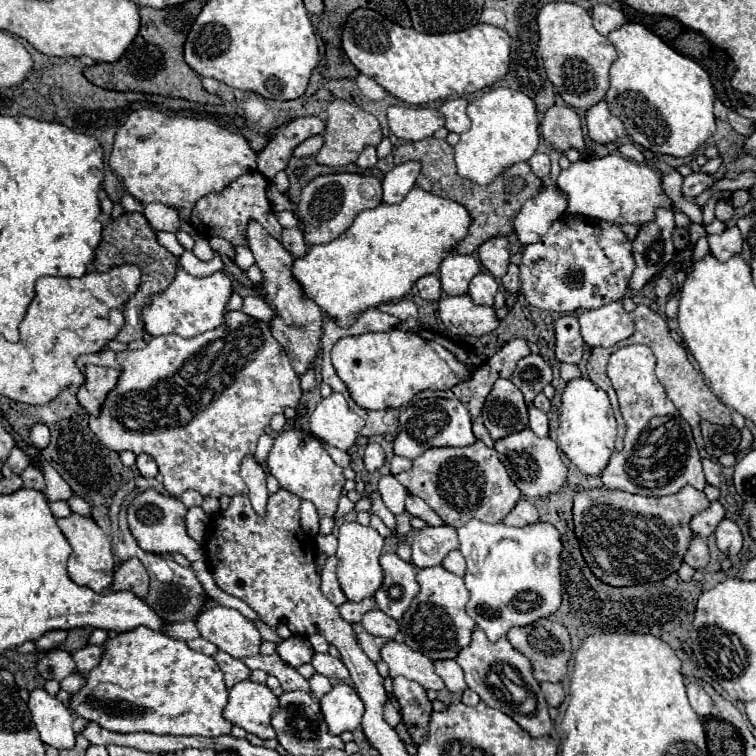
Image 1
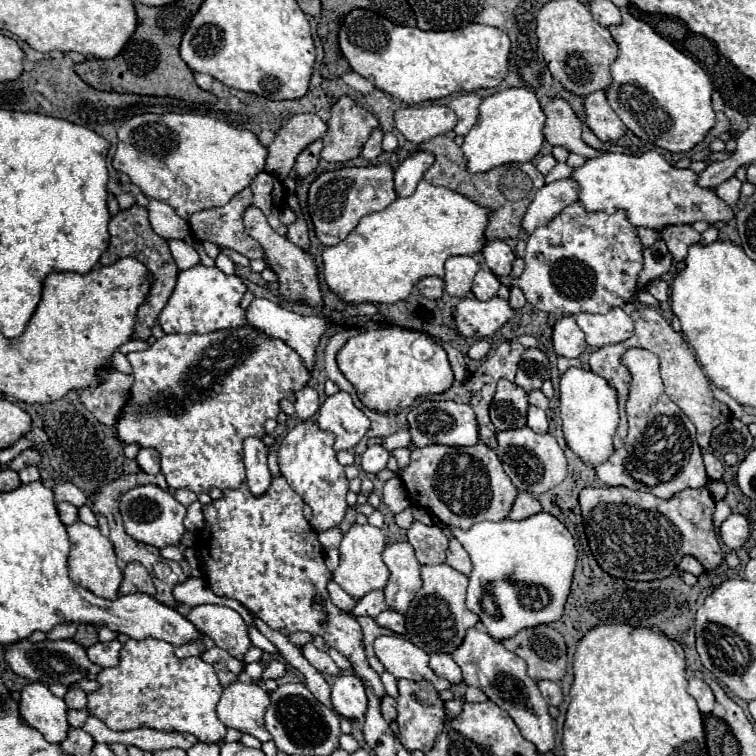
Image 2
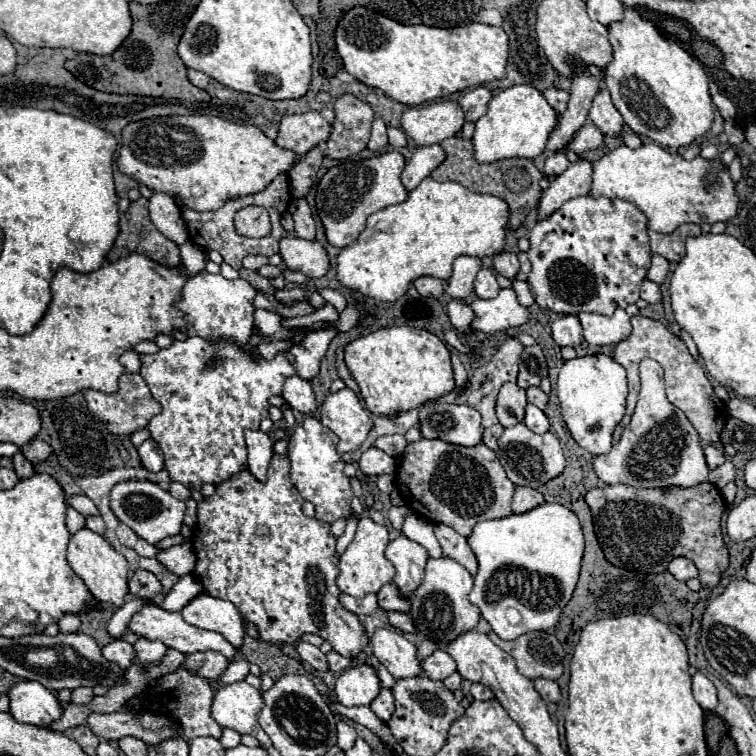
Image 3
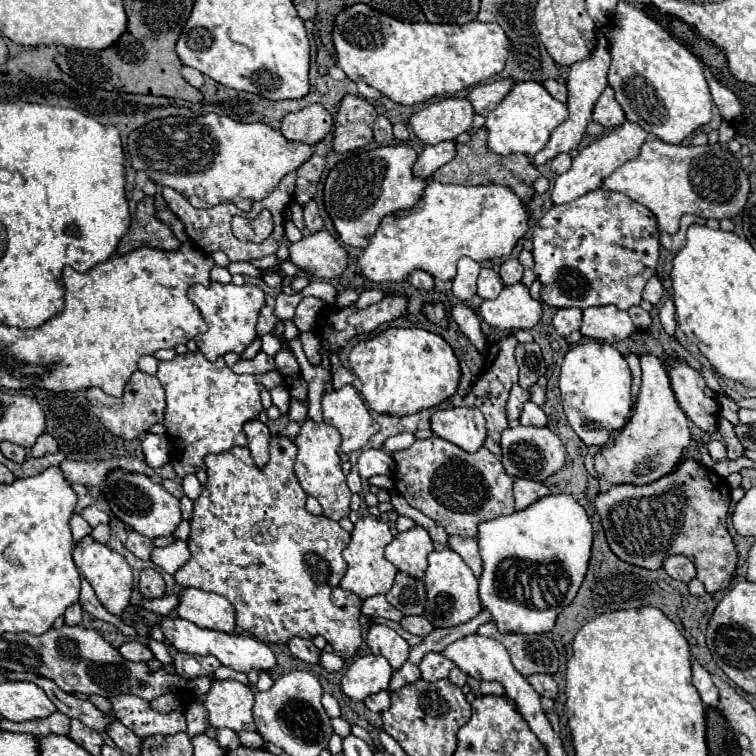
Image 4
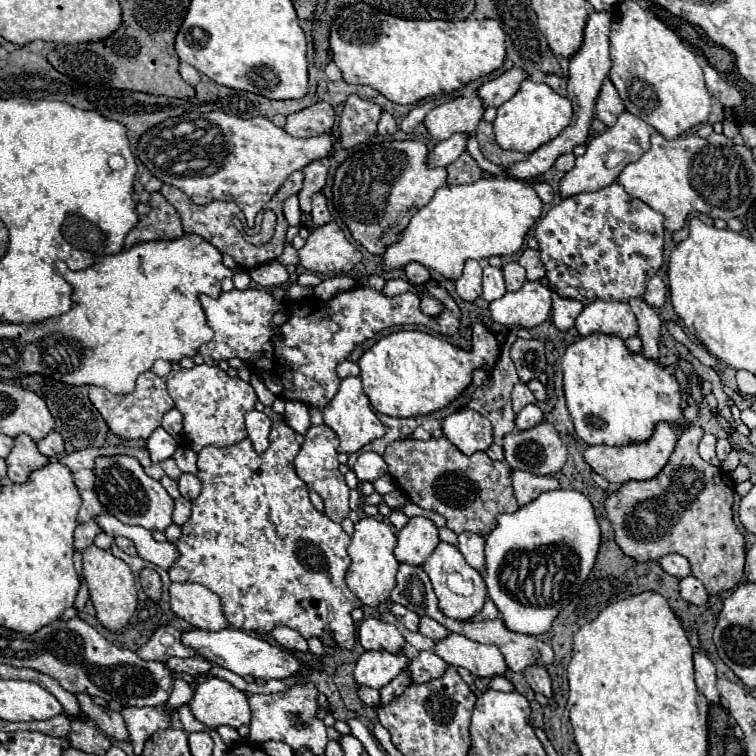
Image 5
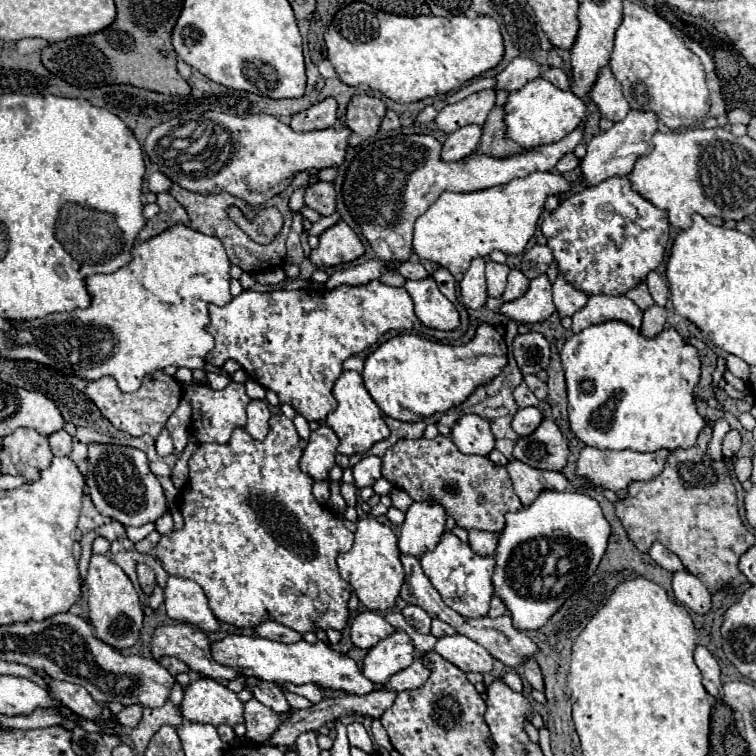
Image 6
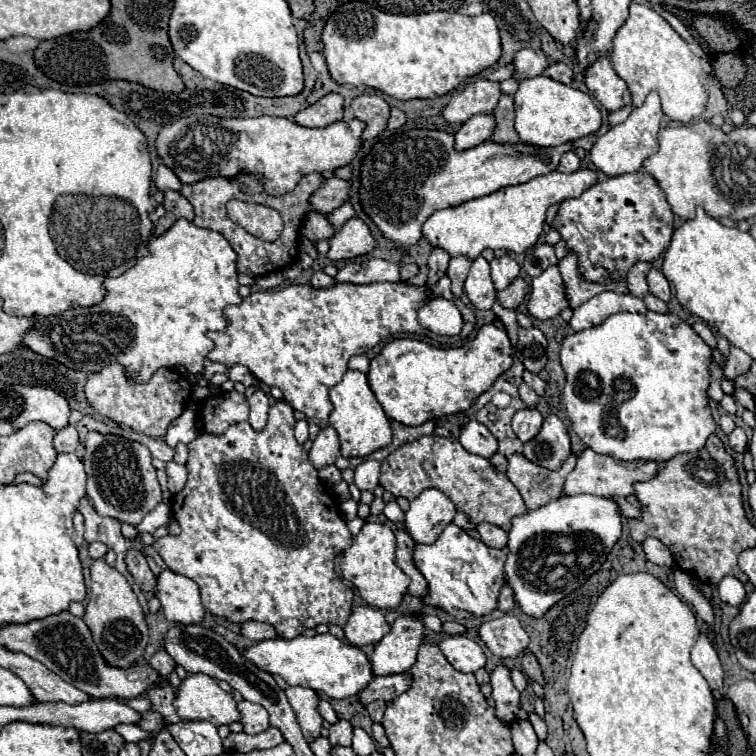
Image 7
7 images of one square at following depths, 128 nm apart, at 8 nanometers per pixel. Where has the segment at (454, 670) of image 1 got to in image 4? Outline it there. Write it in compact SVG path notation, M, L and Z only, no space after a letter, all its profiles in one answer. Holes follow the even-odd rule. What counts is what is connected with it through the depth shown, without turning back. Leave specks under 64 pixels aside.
M430 652L424 656L424 660L420 662L420 672L422 672L422 680L426 682L436 682L442 678L448 678L450 670L456 664L452 664L452 660L448 660L446 656L438 654L438 652Z

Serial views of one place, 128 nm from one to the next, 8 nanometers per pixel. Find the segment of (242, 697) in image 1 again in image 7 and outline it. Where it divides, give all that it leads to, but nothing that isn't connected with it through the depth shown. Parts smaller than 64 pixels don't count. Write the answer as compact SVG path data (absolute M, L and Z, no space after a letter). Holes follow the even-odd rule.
M188 674L188 678L182 680L182 684L180 684L174 706L182 720L208 720L214 726L232 724L232 722L240 720L240 712L236 708L236 700L232 698L232 694L224 692L218 686L218 682L206 674Z

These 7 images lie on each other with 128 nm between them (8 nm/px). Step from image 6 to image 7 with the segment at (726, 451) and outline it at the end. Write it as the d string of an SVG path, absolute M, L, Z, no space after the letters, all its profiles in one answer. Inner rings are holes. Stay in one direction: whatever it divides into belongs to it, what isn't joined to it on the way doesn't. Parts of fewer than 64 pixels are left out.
M734 428L728 436L728 444L734 452L746 452L746 434L742 428Z

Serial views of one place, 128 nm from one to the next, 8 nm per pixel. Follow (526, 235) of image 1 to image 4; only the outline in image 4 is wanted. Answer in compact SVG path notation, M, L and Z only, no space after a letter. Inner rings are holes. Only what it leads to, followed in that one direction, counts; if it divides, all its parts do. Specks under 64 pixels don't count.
M624 122L622 126L610 130L608 134L604 134L604 136L600 136L600 138L594 138L594 140L590 142L590 146L582 148L580 154L572 160L572 168L556 178L554 188L552 188L552 192L550 192L552 204L556 204L556 206L558 206L558 204L566 204L566 202L570 202L570 200L580 198L580 196L586 194L586 192L598 190L600 184L602 184L602 180L604 180L606 176L610 176L620 164L624 164L626 160L638 156L640 146L644 144L646 138L648 138L648 132L642 130L642 128L640 128L638 124L634 124L634 122Z

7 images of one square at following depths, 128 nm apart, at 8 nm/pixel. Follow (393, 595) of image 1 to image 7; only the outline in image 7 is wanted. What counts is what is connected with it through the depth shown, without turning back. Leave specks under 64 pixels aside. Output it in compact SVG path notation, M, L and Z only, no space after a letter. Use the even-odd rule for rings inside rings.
M428 488L410 502L404 526L416 544L434 544L454 514L456 508L450 498L436 488Z

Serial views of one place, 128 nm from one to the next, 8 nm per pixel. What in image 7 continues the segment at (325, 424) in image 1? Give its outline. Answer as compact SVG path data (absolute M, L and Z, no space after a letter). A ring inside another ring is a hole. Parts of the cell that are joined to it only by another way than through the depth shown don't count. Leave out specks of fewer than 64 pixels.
M348 370L344 378L330 390L330 400L334 404L334 412L330 414L330 426L338 432L340 452L344 458L352 456L368 456L378 448L384 448L392 442L390 422L372 394L366 374L358 370Z

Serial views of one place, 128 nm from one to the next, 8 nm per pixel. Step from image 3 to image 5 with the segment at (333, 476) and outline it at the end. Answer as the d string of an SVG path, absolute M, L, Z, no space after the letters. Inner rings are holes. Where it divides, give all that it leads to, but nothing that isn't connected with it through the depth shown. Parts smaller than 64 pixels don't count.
M326 424L322 426L310 426L308 432L304 434L304 444L294 460L294 468L296 474L300 476L300 480L304 480L304 484L314 490L322 500L324 500L324 514L334 520L334 522L342 522L350 508L348 508L348 494L350 488L344 482L344 476L338 470L338 458L336 458L336 448L338 448L338 436L334 430L330 430Z

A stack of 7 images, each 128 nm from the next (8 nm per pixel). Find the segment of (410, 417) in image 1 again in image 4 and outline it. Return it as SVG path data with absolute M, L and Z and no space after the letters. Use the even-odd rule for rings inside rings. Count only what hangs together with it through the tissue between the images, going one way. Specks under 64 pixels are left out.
M478 408L436 410L430 416L434 436L444 438L466 452L476 452L486 440L486 422Z

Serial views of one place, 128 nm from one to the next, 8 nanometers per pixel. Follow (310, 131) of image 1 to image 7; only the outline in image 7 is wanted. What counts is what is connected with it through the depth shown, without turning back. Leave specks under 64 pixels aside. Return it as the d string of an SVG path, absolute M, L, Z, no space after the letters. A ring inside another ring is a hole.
M326 94L316 104L304 108L294 116L294 122L306 128L324 128L342 120L344 98L340 94Z

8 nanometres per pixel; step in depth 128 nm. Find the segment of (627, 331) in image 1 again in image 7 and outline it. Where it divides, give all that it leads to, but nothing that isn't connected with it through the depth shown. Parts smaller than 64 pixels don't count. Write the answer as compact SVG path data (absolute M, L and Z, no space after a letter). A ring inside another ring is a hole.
M600 292L582 306L574 310L574 316L570 320L570 326L574 332L592 328L602 324L606 318L618 312L636 312L644 314L646 306L640 298L634 298L630 294L618 294L618 292Z

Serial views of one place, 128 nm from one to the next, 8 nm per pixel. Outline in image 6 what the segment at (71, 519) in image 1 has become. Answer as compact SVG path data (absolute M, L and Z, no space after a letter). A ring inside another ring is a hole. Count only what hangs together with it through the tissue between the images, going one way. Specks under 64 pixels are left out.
M92 554L88 574L86 574L86 586L88 586L88 606L90 606L90 622L94 626L96 636L114 646L114 648L128 648L136 644L142 628L142 606L136 588L132 586L126 572L108 556Z

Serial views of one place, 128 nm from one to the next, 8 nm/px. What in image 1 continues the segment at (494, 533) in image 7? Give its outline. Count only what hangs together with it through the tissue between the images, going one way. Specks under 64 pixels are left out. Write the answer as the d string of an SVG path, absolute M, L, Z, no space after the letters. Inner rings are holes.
M452 550L452 552L444 558L442 566L444 566L448 572L456 574L456 576L464 576L464 572L466 572L466 562L464 562L464 556L462 556L458 550Z

